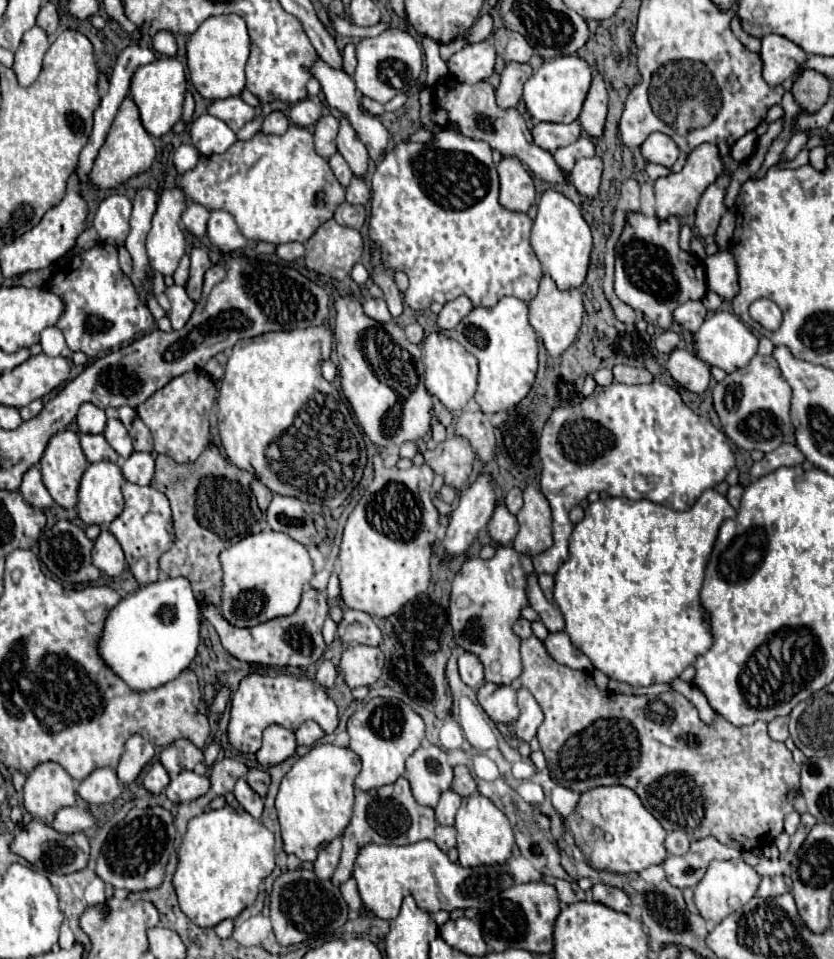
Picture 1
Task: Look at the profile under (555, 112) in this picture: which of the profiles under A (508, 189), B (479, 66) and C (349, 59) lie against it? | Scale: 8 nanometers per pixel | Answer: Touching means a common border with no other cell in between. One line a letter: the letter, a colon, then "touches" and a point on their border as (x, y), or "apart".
A: apart
B: apart
C: apart

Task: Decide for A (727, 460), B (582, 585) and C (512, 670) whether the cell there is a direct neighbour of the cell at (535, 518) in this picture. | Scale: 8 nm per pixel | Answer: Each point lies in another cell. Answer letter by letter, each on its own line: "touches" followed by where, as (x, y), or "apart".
A: touches (551, 524)
B: apart
C: touches (515, 548)

